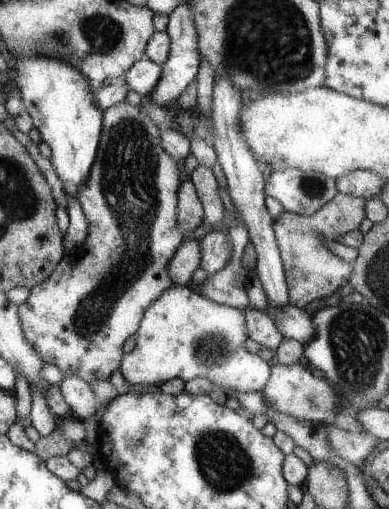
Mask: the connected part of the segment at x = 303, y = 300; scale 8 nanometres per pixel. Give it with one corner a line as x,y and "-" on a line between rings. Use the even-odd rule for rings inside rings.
338,193
314,215
283,212
274,217
272,227
283,262
291,305
305,310
310,303
329,298
337,289
349,283
352,263
330,253
327,244
344,233
359,229
366,219
366,203
366,199
-
316,251
320,254
316,255

